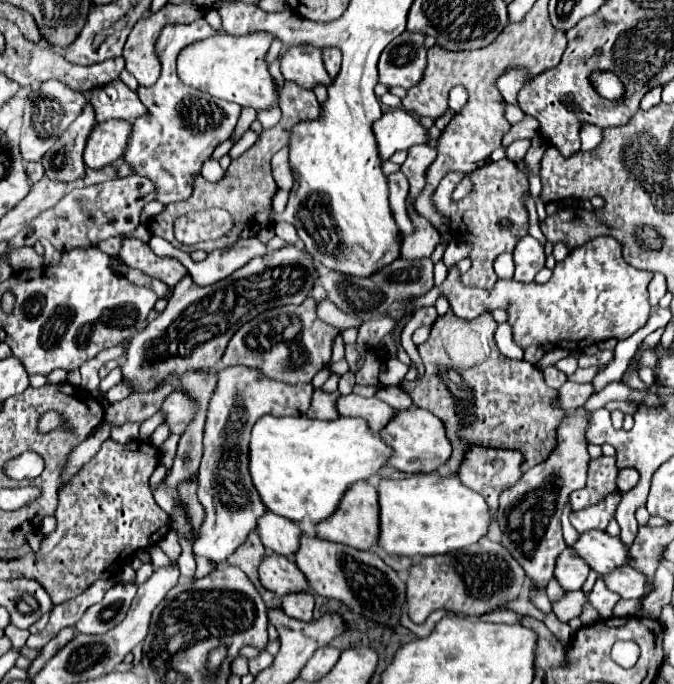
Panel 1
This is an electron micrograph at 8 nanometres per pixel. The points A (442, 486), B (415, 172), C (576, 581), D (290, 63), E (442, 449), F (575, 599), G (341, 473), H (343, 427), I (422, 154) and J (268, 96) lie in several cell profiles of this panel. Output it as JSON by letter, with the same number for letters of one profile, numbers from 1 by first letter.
{"A":1,"B":2,"C":3,"D":4,"E":5,"F":6,"G":7,"H":7,"I":2,"J":8}

